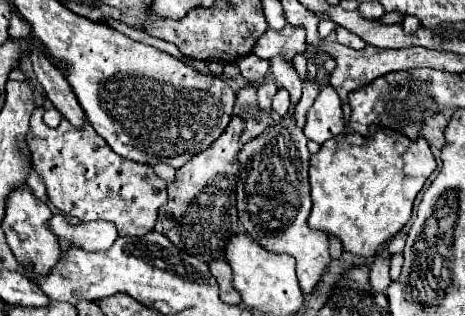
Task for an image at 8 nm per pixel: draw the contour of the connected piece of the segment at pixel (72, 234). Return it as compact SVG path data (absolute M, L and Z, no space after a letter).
M54 214L48 220L48 228L58 238L68 240L74 246L84 248L88 252L108 250L116 242L116 238L118 238L116 226L112 222L108 222L108 220L94 220L94 222L70 224L64 214Z

